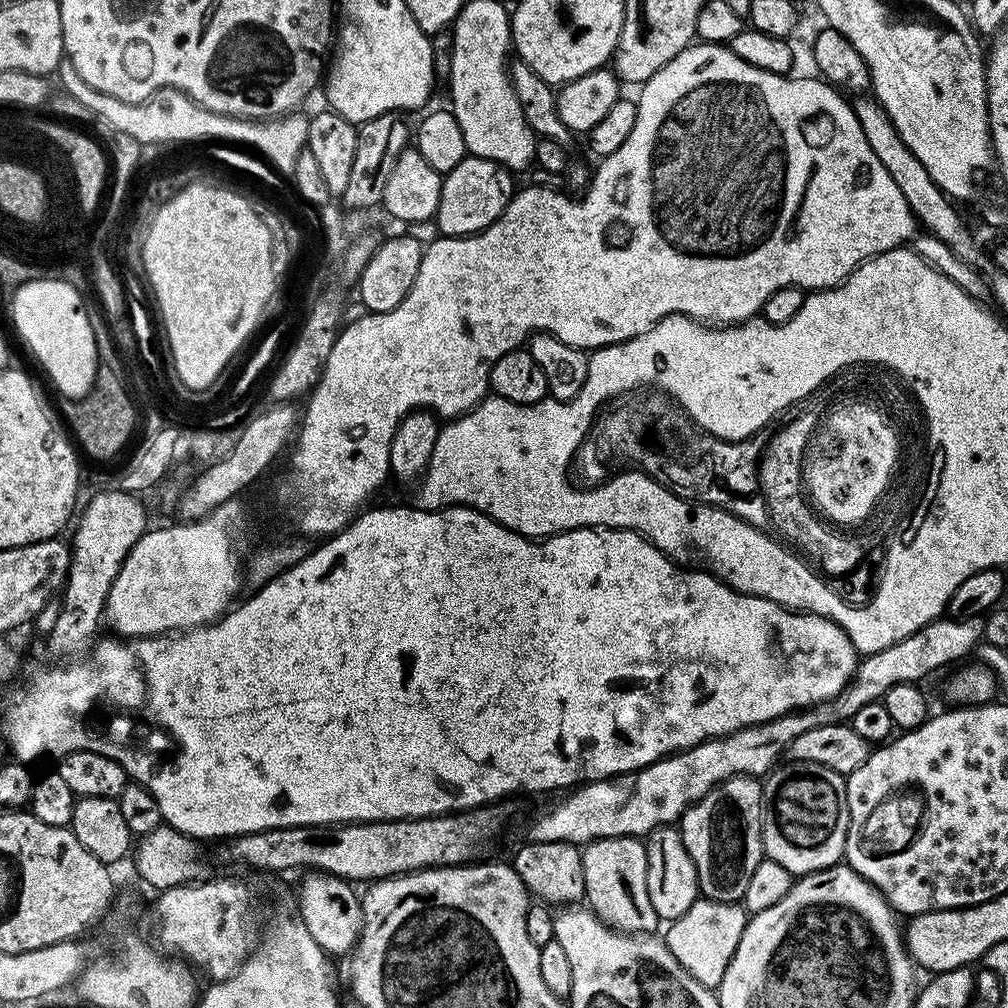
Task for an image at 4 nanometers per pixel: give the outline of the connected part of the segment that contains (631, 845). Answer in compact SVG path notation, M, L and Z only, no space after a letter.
M635 836L602 838L593 844L583 845L582 874L584 900L609 928L629 934L652 934L662 921L654 912L647 890L647 850L645 841Z

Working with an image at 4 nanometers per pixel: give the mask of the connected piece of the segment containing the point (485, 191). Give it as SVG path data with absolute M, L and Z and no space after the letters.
M471 154L465 156L441 182L441 197L434 217L439 235L474 236L483 228L488 228L504 213L513 198L512 176L513 173L498 162Z

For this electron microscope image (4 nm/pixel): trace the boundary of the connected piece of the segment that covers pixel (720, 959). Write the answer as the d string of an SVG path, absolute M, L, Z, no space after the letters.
M699 898L686 914L667 925L668 933L663 933L662 939L670 954L699 984L716 990L734 958L734 950L738 950L738 942L742 942L742 930L746 930L749 919L749 913L739 903Z

